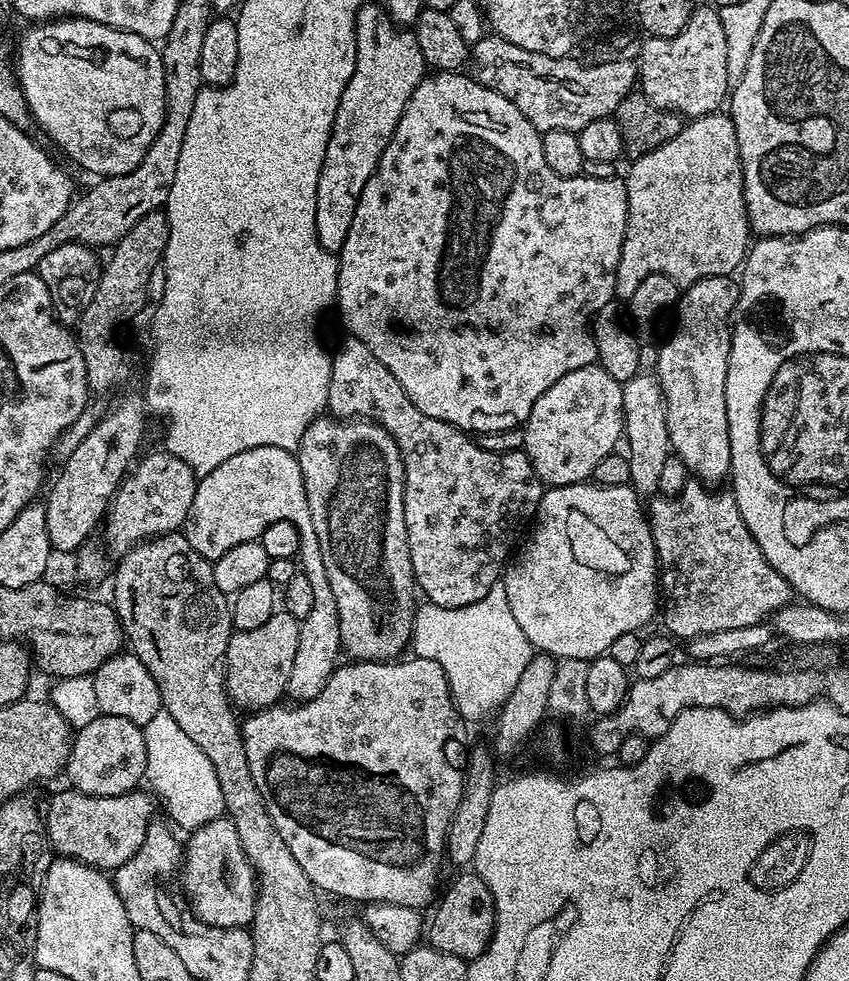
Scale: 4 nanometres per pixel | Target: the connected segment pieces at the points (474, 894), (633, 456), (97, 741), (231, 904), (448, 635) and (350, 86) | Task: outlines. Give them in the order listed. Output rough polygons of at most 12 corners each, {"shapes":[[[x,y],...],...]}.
{"shapes":[[[464,870],[426,924],[429,945],[466,961],[496,932],[490,886]],[[652,374],[622,385],[628,484],[659,493],[672,452],[666,402]],[[101,715],[73,735],[66,777],[121,796],[146,776],[139,724]],[[234,822],[182,848],[178,880],[196,917],[251,925],[256,872]],[[500,582],[421,603],[410,648],[442,666],[461,721],[495,713],[534,655]],[[383,3],[356,15],[316,233],[346,242],[358,198],[425,75]]]}

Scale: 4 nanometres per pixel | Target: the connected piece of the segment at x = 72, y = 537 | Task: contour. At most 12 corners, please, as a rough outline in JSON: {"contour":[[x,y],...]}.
{"contour":[[143,395],[122,397],[59,465],[46,534],[78,553],[141,451]]}

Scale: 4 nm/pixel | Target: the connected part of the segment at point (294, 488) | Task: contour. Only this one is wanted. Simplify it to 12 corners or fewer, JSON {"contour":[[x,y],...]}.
{"contour":[[297,453],[226,458],[197,479],[182,533],[215,562],[294,522],[313,609],[300,621],[289,701],[326,690],[338,606]]}

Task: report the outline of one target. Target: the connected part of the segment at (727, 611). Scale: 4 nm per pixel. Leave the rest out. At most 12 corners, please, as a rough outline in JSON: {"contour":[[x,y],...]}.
{"contour":[[689,482],[646,515],[673,637],[793,603],[731,491]]}

